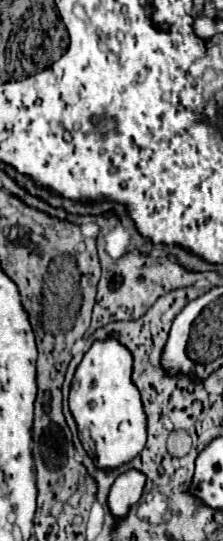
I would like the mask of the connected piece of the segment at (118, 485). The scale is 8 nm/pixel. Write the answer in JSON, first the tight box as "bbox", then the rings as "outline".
{"bbox":[108,468,146,516],"outline":[[[130,468],[122,472],[108,496],[108,508],[114,516],[126,516],[130,506],[136,504],[142,496],[142,490],[146,486],[146,474],[142,470]]]}

